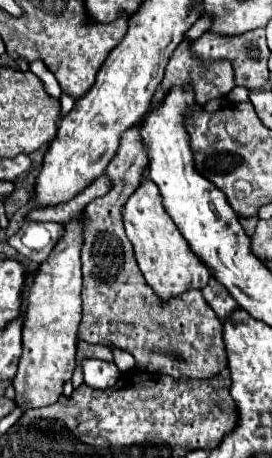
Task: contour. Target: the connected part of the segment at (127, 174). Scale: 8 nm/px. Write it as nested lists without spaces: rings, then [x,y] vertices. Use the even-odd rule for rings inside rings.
[[[134,126],[126,136],[122,136],[122,144],[114,156],[114,160],[108,164],[106,174],[112,182],[112,188],[106,196],[94,198],[82,212],[82,274],[84,274],[84,286],[82,286],[82,320],[78,334],[82,340],[90,344],[112,344],[122,350],[128,350],[134,358],[138,368],[146,372],[158,372],[168,374],[174,378],[206,378],[222,372],[228,366],[224,340],[222,340],[222,322],[212,312],[212,308],[206,304],[200,290],[190,288],[182,296],[174,296],[172,300],[160,300],[156,292],[146,284],[134,256],[134,248],[124,232],[122,214],[120,208],[128,200],[128,196],[138,188],[140,174],[146,166],[146,148],[142,144],[142,138],[138,136],[138,126]]]

